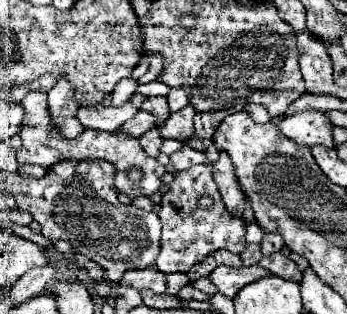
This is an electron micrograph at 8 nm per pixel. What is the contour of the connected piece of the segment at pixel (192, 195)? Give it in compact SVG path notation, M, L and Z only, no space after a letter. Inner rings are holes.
M195 165L187 171L177 171L169 183L167 193L161 199L159 219L163 225L161 231L161 251L155 259L155 265L163 273L187 273L191 265L205 259L211 251L227 249L241 253L245 249L245 221L233 217L217 191L217 185L211 177L211 165ZM201 197L211 197L211 207L199 207Z

